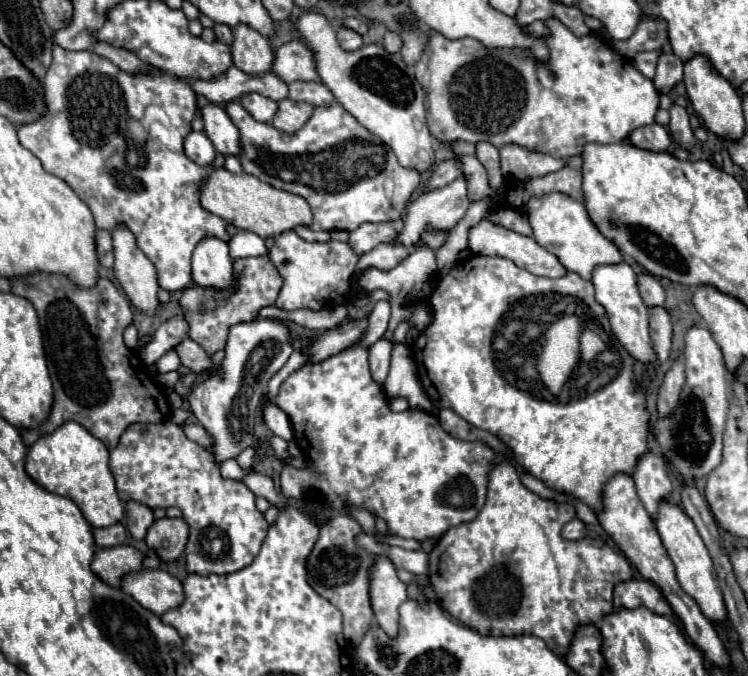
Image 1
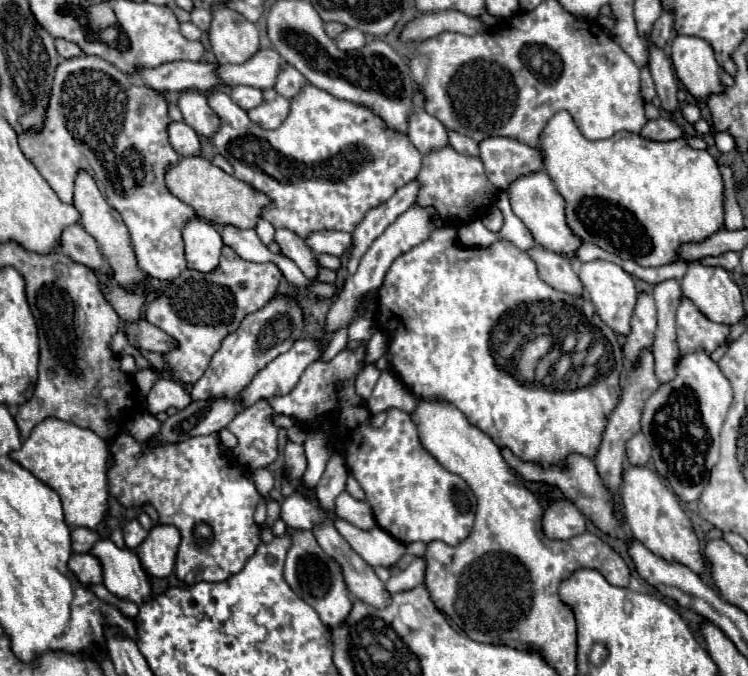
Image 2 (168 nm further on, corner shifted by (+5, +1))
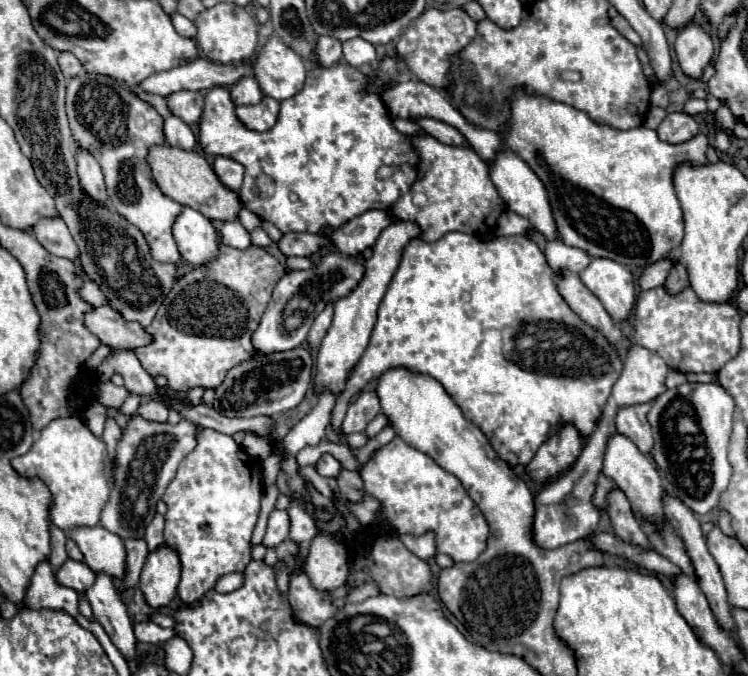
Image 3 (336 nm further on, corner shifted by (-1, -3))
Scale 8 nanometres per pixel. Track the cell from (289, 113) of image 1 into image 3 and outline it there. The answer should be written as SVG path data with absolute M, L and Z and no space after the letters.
M262 98L260 104L254 104L254 106L238 106L236 108L236 116L240 116L240 122L246 128L264 132L264 130L272 128L272 124L276 124L278 108L280 108L280 102L276 102L272 98Z

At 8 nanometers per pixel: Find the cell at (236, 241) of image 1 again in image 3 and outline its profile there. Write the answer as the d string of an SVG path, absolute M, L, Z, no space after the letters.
M238 218L224 222L220 234L222 234L222 242L224 242L224 244L234 246L234 248L240 248L240 250L244 250L244 248L248 248L248 246L252 244L248 230L240 224Z

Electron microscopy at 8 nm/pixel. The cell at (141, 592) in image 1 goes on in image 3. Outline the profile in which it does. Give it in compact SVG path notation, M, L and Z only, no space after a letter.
M102 526L70 528L64 532L74 540L84 554L84 564L94 572L106 572L108 576L122 578L126 572L126 550L120 536L108 532Z

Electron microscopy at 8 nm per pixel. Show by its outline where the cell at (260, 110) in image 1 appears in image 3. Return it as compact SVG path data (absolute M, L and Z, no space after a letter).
M244 76L240 78L234 86L230 86L230 96L232 96L232 102L236 106L244 106L244 104L258 104L264 96L260 92L260 86L256 84L254 78L250 76Z

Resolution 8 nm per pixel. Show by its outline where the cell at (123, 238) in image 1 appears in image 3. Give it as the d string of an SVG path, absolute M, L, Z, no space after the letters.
M84 148L76 150L76 162L78 162L78 176L80 176L80 184L82 184L84 192L92 200L104 204L108 200L108 194L106 194L106 188L104 188L104 178L102 178L100 164Z

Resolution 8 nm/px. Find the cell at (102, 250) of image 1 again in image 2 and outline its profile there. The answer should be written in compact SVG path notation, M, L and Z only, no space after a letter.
M80 224L68 226L62 232L60 250L66 256L70 256L74 262L80 262L92 270L98 270L104 266L104 256L98 248L98 242Z

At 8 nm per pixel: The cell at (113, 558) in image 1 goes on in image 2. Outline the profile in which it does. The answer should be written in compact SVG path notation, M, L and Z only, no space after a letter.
M72 554L68 566L78 576L78 580L82 580L82 584L88 584L88 586L102 584L102 564L98 564L98 560L94 560L94 556Z

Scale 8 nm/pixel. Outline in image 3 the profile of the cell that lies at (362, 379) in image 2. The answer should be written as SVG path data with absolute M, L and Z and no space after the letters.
M362 392L358 398L348 406L348 414L342 422L342 432L364 432L366 424L380 414L380 402L374 392Z

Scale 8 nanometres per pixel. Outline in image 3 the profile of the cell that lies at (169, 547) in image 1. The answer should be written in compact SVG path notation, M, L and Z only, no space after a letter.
M162 546L146 558L146 564L140 574L140 590L144 592L144 600L152 608L168 606L180 582L180 558L178 554Z

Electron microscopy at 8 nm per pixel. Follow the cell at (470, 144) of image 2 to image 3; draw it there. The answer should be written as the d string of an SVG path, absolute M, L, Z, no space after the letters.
M416 118L414 120L426 134L434 136L436 140L444 142L444 144L452 144L452 146L468 146L466 138L450 124L444 124L440 120L432 120L432 118Z

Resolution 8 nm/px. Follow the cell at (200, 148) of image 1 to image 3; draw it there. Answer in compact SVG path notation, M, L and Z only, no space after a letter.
M170 116L164 120L164 138L170 146L182 148L182 150L192 150L196 146L196 136L192 134L190 126L178 116Z

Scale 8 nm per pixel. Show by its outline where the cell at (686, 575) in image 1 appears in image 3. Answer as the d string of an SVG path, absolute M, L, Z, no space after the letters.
M612 434L608 436L606 442L606 452L604 452L604 464L602 464L602 472L614 480L614 484L626 494L626 498L630 500L634 512L638 518L650 520L650 522L662 522L664 520L664 510L662 510L662 496L666 494L658 468L656 464L648 458L648 454L642 454L636 444L624 436L624 434Z

